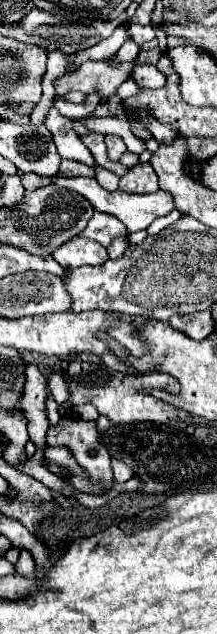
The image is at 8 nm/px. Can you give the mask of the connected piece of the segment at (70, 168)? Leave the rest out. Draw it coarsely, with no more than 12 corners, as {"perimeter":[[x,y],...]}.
{"perimeter":[[62,160],[62,176],[94,176],[94,168]]}

